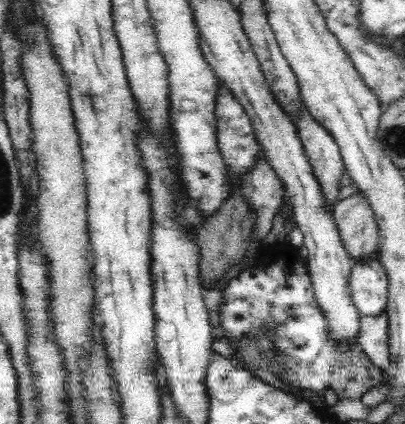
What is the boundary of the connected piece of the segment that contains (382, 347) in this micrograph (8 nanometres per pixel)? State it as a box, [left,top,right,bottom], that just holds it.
[357,312,389,382]

